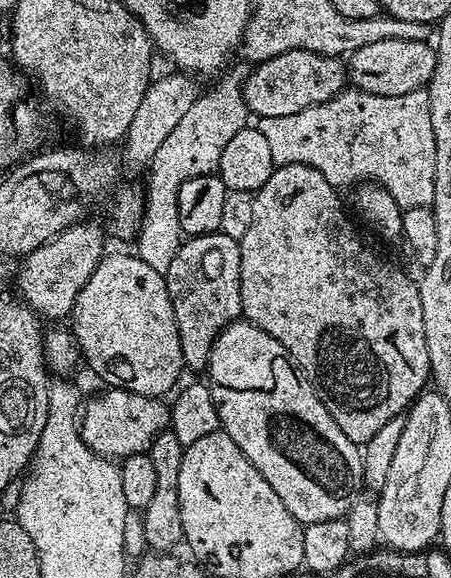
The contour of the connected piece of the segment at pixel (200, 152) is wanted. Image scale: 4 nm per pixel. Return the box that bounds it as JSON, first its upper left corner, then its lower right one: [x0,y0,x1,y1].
[136,75,248,274]

